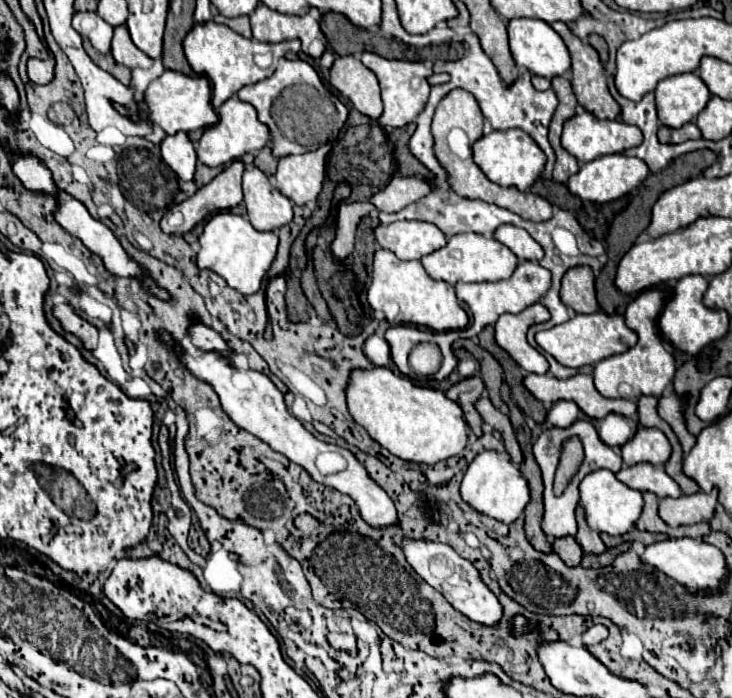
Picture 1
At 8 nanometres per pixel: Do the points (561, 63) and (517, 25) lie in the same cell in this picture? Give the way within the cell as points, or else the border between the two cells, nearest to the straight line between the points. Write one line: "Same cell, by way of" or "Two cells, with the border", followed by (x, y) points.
Same cell, by way of (551, 50)

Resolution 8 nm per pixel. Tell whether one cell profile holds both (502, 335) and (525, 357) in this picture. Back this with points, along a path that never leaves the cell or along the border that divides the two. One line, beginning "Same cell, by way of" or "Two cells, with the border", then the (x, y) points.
Same cell, by way of (516, 345)

